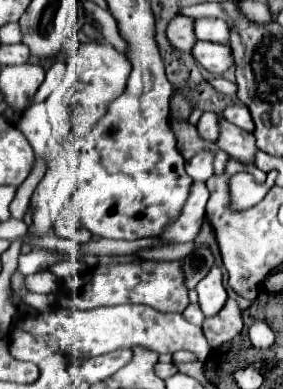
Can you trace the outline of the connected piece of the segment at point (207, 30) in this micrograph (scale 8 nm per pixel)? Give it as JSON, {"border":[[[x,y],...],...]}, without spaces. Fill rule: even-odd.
{"border":[[[195,19],[193,23],[195,37],[201,41],[211,41],[211,43],[227,43],[229,41],[229,29],[227,23],[221,19]]]}

